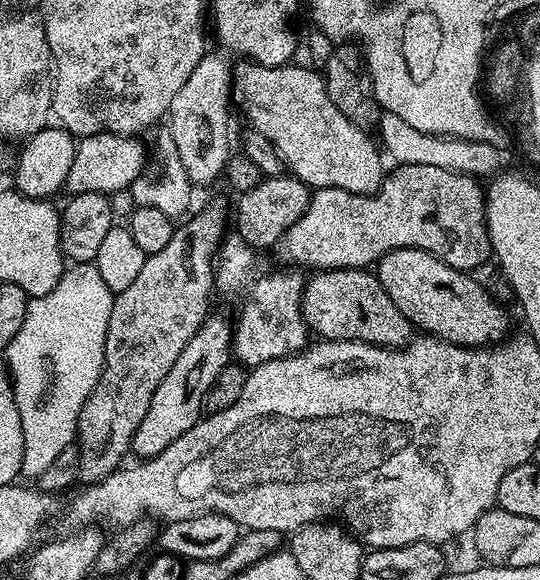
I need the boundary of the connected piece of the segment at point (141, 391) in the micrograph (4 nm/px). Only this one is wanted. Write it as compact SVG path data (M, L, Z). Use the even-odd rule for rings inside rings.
M210 204L207 208L196 212L182 222L187 224L179 223L175 227L172 238L168 246L164 246L164 250L156 250L156 254L147 256L139 276L128 286L128 290L119 292L114 297L112 314L108 318L108 334L104 342L102 377L96 382L92 394L88 394L88 402L84 402L84 410L80 410L78 419L76 451L78 471L83 485L96 484L118 471L125 461L122 459L130 452L130 443L136 434L136 426L144 422L144 414L148 414L148 406L152 406L152 394L156 394L160 382L164 382L168 370L172 370L176 358L180 358L180 350L188 346L188 342L198 333L211 311L210 295L213 297L216 292L214 286L216 257L228 232L226 208L222 204Z

